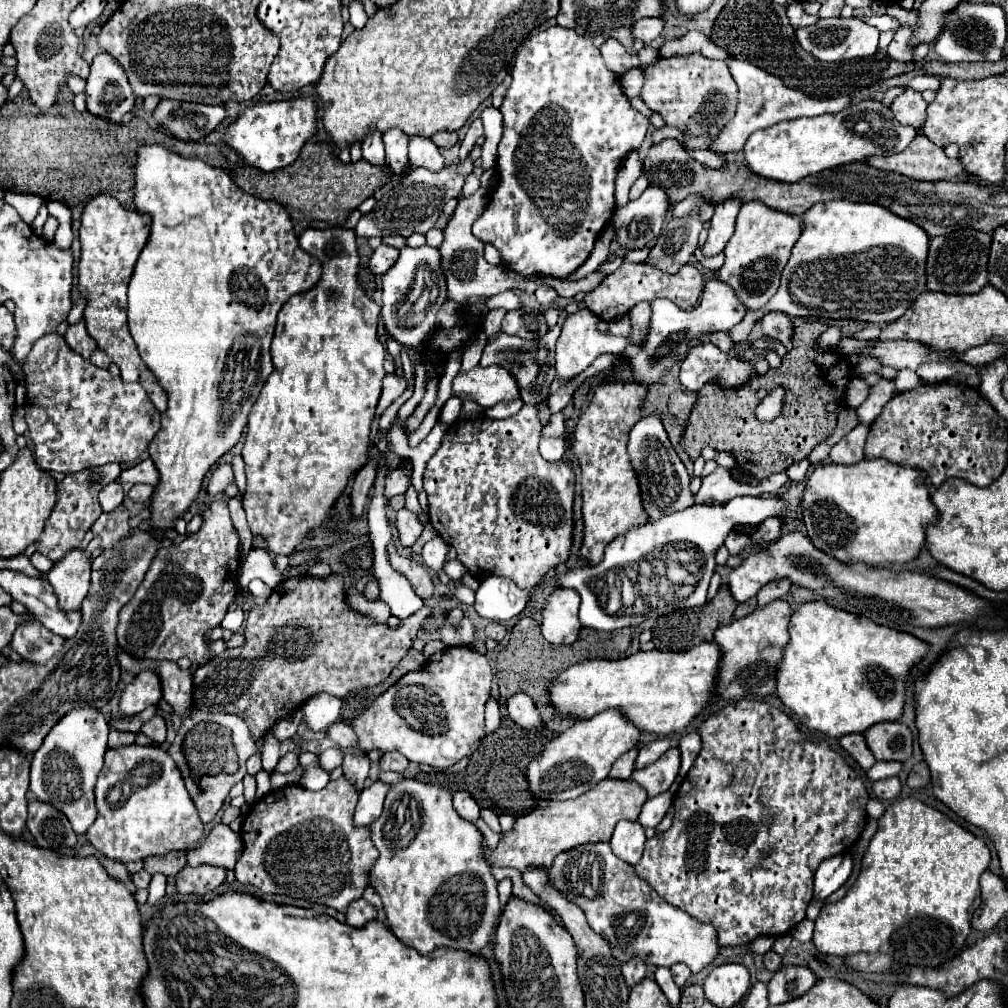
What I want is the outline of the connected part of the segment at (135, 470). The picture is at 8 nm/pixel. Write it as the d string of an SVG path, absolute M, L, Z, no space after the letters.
M150 458L142 460L140 464L136 464L128 470L122 470L122 474L120 474L120 482L132 482L132 484L142 482L142 484L156 486L158 480L160 480L160 474L158 474L158 470Z

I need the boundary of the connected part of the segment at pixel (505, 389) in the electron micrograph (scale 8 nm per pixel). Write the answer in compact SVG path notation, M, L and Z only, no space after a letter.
M502 366L472 368L468 372L458 372L452 382L452 396L458 396L462 402L472 400L482 408L490 408L502 400L518 400L518 384Z

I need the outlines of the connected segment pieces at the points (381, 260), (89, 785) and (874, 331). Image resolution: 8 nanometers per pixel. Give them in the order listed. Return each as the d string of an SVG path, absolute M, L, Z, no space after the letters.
M380 244L380 248L376 248L370 258L370 270L374 274L384 274L396 260L398 260L398 248Z
M78 708L66 714L44 738L38 752L32 756L30 770L30 796L40 802L50 802L62 810L76 834L86 834L88 826L96 820L98 810L94 804L94 784L104 762L110 726L100 710Z
M866 326L860 332L850 334L850 338L856 338L856 340L872 340L872 338L878 338L878 336L880 336L880 328L878 326Z

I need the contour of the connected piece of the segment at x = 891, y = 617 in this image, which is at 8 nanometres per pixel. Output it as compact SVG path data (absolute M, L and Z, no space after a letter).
M788 532L776 542L772 542L768 548L746 556L742 564L732 568L732 572L728 574L728 588L736 602L746 602L748 598L756 596L766 582L778 578L790 578L794 584L816 590L820 596L824 596L826 602L838 602L838 608L844 608L854 614L866 614L870 620L892 628L902 628L906 624L938 628L958 622L972 622L976 620L976 616L988 614L992 610L986 600L976 598L960 586L938 580L930 574L872 568L864 562L844 564L814 548L814 544L800 532Z

